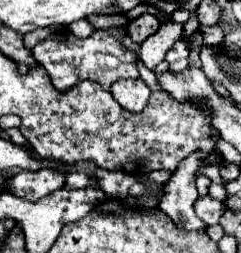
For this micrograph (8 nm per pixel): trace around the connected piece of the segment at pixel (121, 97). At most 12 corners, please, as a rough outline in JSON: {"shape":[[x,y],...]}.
{"shape":[[142,78],[122,80],[110,90],[128,112],[148,106],[150,88]]}

